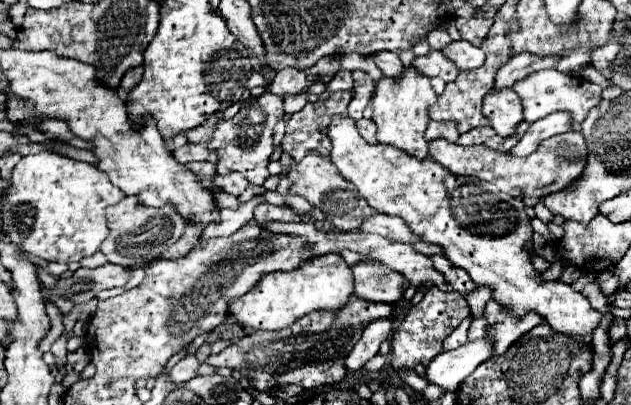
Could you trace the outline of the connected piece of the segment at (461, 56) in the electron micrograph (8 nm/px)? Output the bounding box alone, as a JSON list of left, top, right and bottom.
[446,41,484,69]

